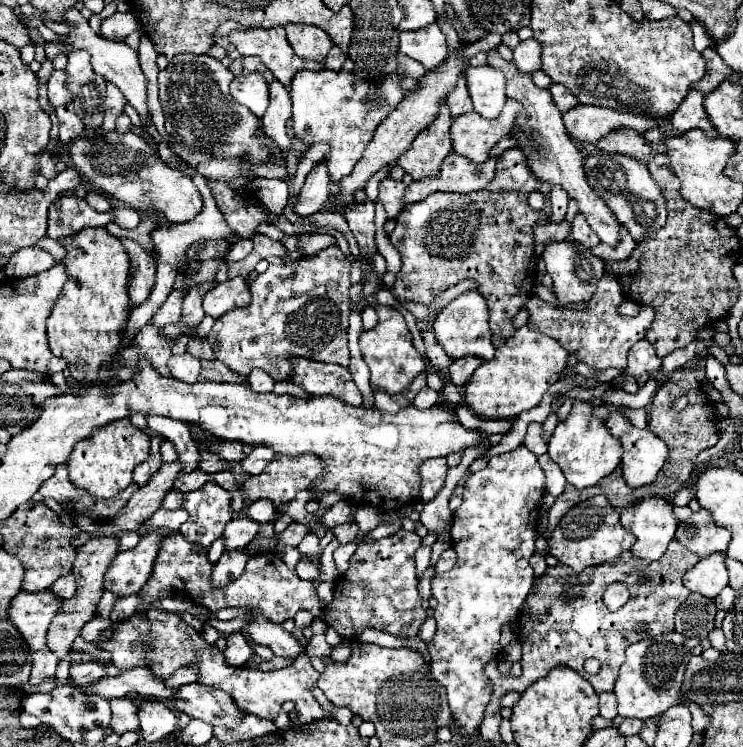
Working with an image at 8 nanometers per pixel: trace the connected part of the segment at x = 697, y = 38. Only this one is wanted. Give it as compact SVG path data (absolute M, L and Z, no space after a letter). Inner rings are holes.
M692 20L692 30L694 30L694 42L696 42L696 48L702 52L704 48L708 48L708 46L714 46L716 42L710 38L710 34L708 34L708 30L704 28L704 24L702 22L698 22L698 20Z

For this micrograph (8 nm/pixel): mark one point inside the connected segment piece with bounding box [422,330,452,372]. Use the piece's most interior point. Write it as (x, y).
(438, 358)

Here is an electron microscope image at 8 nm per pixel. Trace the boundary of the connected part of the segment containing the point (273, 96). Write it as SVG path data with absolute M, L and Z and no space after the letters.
M276 78L270 84L270 106L262 118L262 126L266 136L270 136L284 152L288 152L292 148L290 136L286 132L286 120L292 114L292 104L290 104L290 96L288 90L284 88L284 84L280 84Z

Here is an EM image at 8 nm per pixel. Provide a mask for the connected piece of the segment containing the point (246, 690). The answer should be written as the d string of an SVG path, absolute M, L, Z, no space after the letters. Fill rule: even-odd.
M142 608L140 612L150 622L150 634L144 640L144 650L150 650L146 660L152 668L152 672L156 672L158 676L164 676L164 680L182 666L198 666L200 668L200 678L198 678L200 684L216 686L216 688L228 692L236 700L236 704L240 704L240 708L244 708L244 712L248 712L248 714L254 714L254 716L266 718L266 720L274 720L278 716L282 704L292 700L295 704L299 725L310 724L320 718L332 718L330 712L320 708L320 704L314 700L312 692L308 690L312 684L318 682L320 672L312 666L310 658L304 652L290 666L286 666L282 670L274 670L274 672L262 672L256 668L230 668L228 664L224 664L222 652L218 648L212 648L212 644L208 644L196 628L182 622L178 614L164 612L158 608Z

